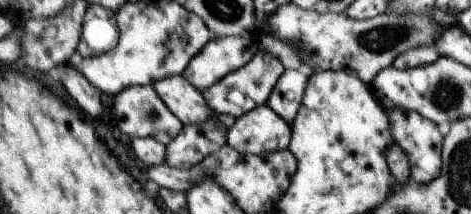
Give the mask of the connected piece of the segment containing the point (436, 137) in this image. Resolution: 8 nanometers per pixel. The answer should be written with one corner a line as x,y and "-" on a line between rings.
392,107
387,112
388,131
393,143
402,148
410,164
409,178
414,183
428,183
439,173
441,164
441,142
443,135
437,127
426,118
413,111
404,111
400,107

